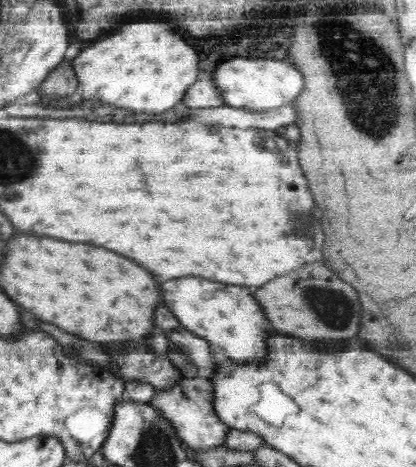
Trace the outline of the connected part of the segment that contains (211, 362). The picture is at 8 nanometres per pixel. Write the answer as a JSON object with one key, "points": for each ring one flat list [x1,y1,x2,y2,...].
{"points":[[185,329,165,331,165,336,175,345,181,346,181,351,193,360,198,368,211,368,212,372,219,361,209,353,208,341]]}

